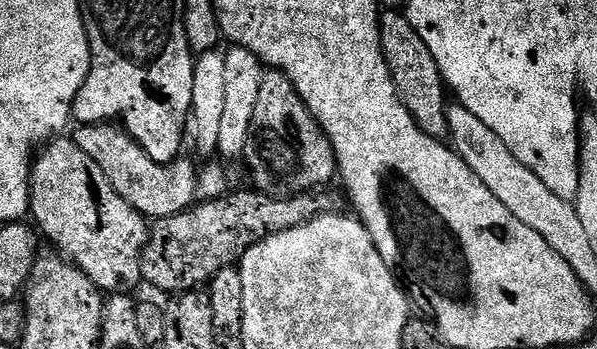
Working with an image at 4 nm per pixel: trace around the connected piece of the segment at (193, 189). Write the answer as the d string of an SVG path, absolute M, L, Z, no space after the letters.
M87 123L76 128L78 131L71 135L73 142L103 169L107 181L136 211L150 221L166 219L177 215L181 211L188 211L198 202L201 194L202 200L220 199L230 190L229 179L220 167L220 162L205 167L197 172L197 167L186 157L178 157L171 163L151 161L147 153L135 142L128 131L120 126L108 123Z

